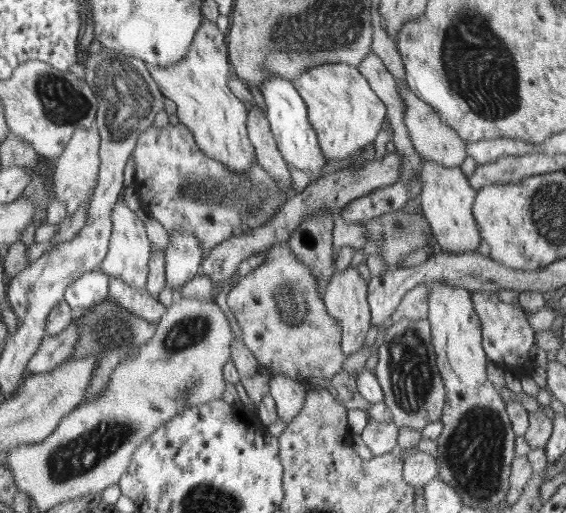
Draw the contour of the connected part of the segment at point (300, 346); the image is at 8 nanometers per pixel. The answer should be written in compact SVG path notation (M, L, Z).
M279 242L278 244L273 244L273 247L269 248L267 252L264 252L267 260L259 266L257 269L250 272L246 276L243 276L241 280L234 284L233 289L229 292L227 298L227 304L229 305L231 311L235 314L235 319L237 319L237 326L241 329L241 334L243 334L243 342L246 347L250 349L254 356L258 358L258 362L261 368L266 369L274 375L284 375L291 377L293 379L300 380L308 383L314 378L330 378L342 370L344 361L346 359L346 354L342 348L342 328L338 324L335 318L331 317L329 312L327 312L326 304L323 302L323 296L319 294L317 290L317 281L314 280L314 276L310 269L306 268L305 264L302 264L294 256L293 250L290 248L288 242Z

